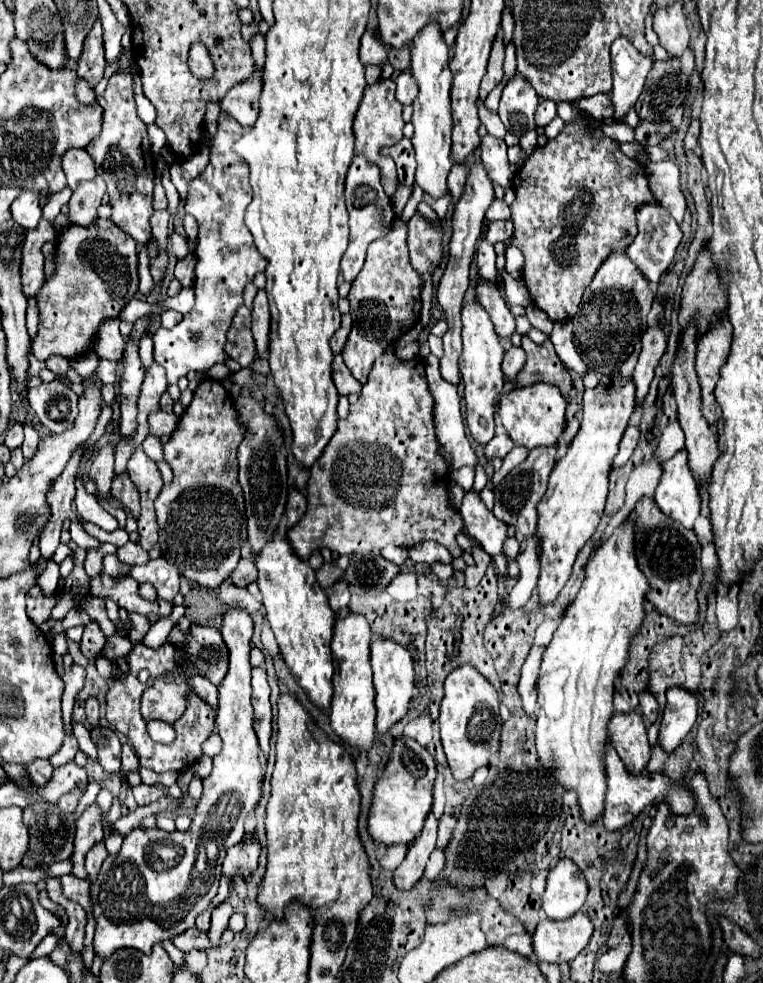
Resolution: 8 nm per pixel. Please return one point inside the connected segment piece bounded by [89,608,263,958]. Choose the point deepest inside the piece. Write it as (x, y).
(172, 876)

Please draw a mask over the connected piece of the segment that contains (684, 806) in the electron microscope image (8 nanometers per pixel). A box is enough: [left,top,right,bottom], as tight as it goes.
[603,742,695,830]

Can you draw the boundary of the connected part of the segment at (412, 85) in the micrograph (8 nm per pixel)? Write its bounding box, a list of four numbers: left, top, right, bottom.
[395,72,417,104]

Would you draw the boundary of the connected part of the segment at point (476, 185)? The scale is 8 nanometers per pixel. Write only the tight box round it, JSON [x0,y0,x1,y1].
[437,164,495,384]

